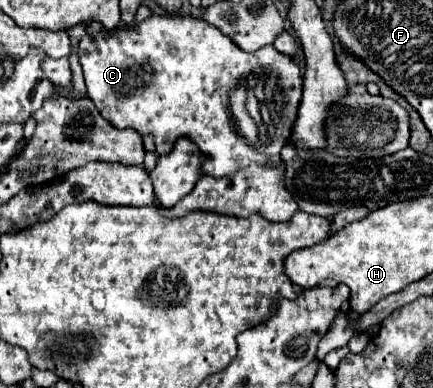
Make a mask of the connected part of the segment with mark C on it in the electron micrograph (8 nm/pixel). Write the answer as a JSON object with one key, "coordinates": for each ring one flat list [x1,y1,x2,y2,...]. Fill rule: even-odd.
{"coordinates":[[149,16,147,20,121,30,109,38,101,34,85,34,79,42,79,62,85,76,87,96,99,108,101,116,115,128,133,128,141,136,151,134,157,154,169,154,175,140,189,138,199,146,205,156,201,172,213,178,231,178,243,166,255,164,277,164,281,162,279,152,291,136,291,126,297,118,301,102,303,76,297,62,291,56,283,56,273,46,263,46,257,52,239,50,233,40,223,36,215,26,205,24,201,18,189,16],[239,80,247,80,261,104,261,126,259,142,247,144,239,134,233,134,233,116,229,112,229,92,239,86]]}

